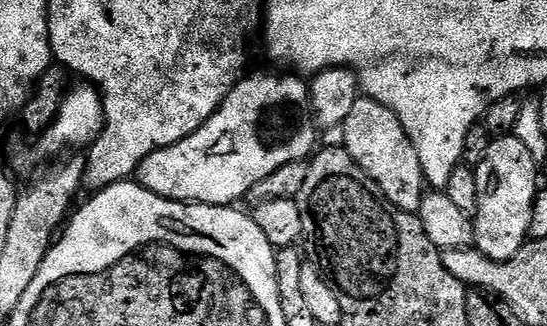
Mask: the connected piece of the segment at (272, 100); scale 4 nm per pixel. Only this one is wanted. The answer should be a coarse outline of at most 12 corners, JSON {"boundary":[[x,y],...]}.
{"boundary":[[297,73],[239,80],[138,185],[228,206],[320,133]]}

